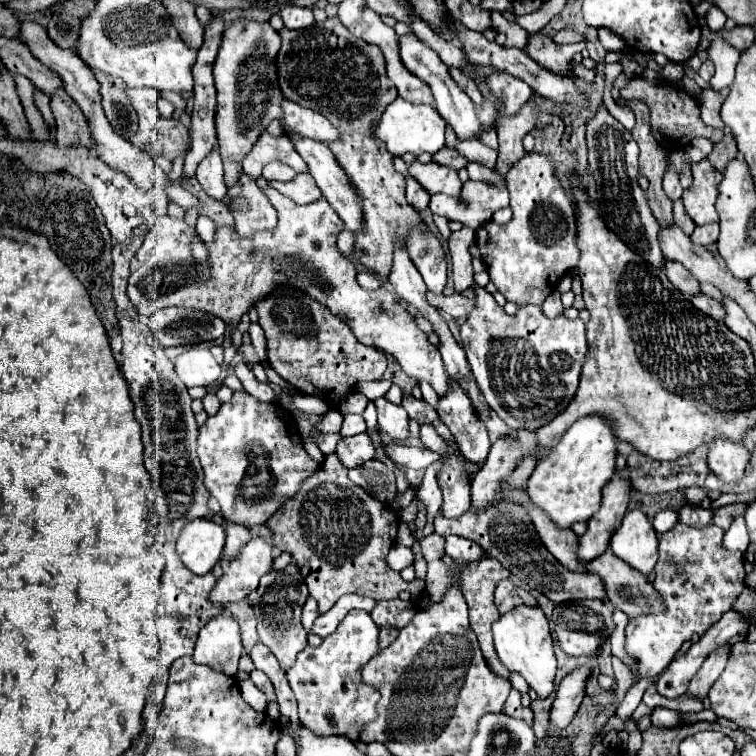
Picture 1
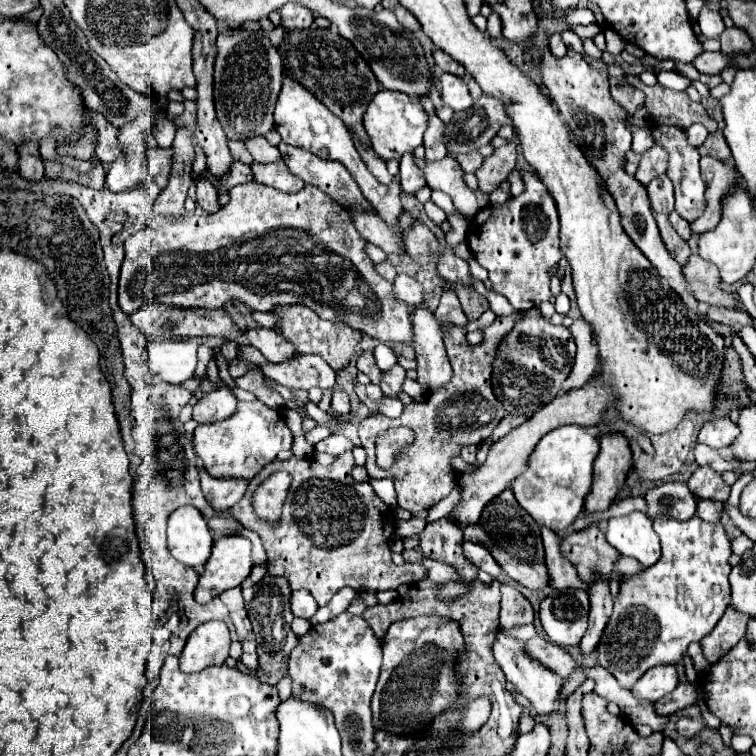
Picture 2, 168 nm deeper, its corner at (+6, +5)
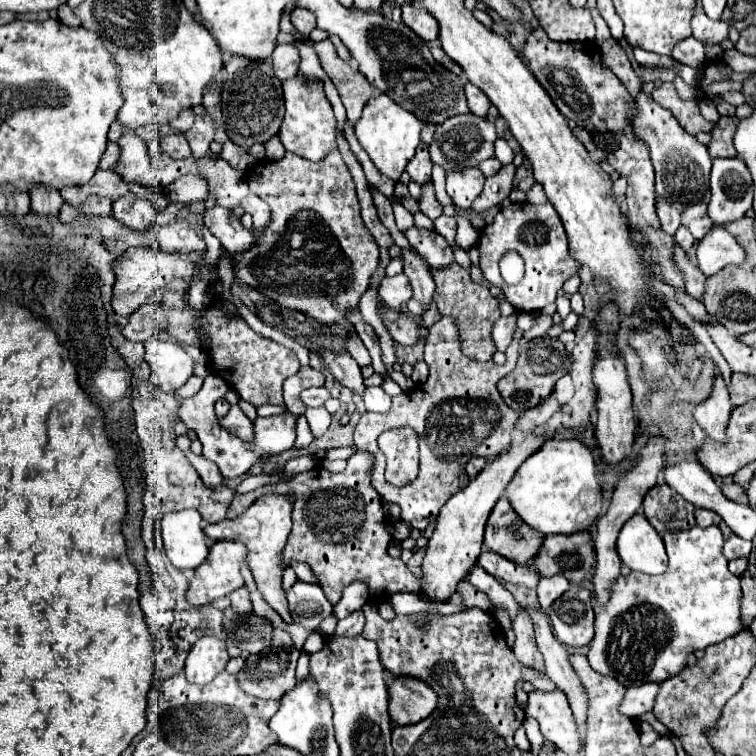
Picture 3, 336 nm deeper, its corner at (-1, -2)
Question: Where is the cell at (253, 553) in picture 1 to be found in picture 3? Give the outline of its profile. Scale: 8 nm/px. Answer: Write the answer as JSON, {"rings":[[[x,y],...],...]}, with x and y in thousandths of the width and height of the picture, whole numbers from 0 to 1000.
{"rings":[[[279,718],[274,739],[258,753],[258,761],[250,769],[247,795],[253,800],[274,800],[321,774],[316,747],[324,742],[324,734],[327,726],[321,724],[321,718]]]}

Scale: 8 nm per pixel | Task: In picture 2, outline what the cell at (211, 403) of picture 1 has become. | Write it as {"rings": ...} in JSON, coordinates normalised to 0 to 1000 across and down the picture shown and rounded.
{"rings":[[[288,513],[265,524],[265,529],[257,537],[254,553],[262,561],[288,558],[307,550],[310,542],[312,542],[312,526],[304,521],[302,513]]]}

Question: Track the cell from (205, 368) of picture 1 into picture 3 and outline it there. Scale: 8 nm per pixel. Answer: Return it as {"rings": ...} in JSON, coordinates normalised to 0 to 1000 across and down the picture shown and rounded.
{"rings":[[[197,448],[192,478],[200,488],[197,504],[218,520],[234,517],[255,496],[255,475],[231,451]]]}

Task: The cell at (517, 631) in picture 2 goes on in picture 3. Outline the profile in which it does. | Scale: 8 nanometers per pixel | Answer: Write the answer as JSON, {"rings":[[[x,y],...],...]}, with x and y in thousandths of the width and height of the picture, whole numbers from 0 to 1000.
{"rings":[[[692,803],[692,806],[697,808],[697,813],[705,821],[708,845],[721,869],[724,896],[737,906],[737,911],[742,911],[750,919],[761,954],[766,959],[766,972],[771,975],[776,970],[776,962],[774,962],[776,919],[771,919],[771,909],[766,909],[766,898],[761,898],[761,888],[755,885],[755,877],[750,872],[750,858],[731,843],[729,827],[726,827],[726,813],[721,808],[700,806],[700,803]]]}

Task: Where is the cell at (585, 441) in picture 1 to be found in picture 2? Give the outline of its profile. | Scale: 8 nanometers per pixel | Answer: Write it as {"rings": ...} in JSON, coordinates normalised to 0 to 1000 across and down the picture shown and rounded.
{"rings":[[[751,561],[725,571],[706,593],[698,622],[677,638],[677,651],[685,667],[714,693],[733,704],[749,704],[759,685],[772,675],[772,659],[783,640],[783,614],[791,598],[791,579],[778,574],[770,563]]]}

